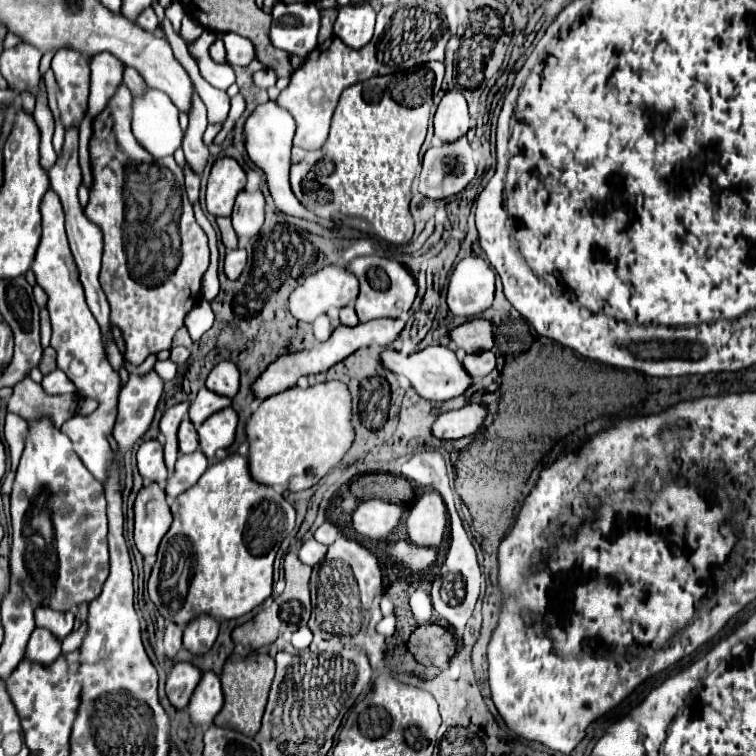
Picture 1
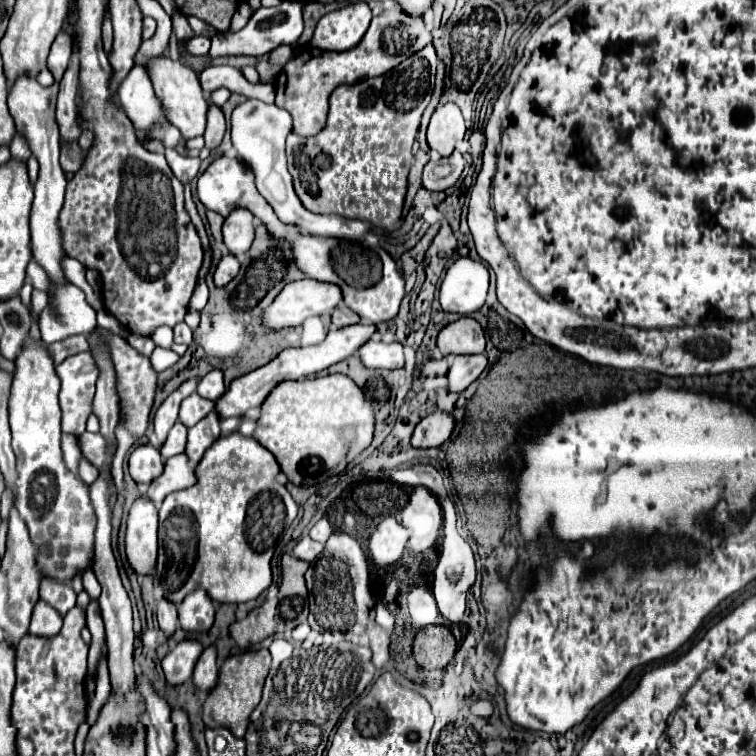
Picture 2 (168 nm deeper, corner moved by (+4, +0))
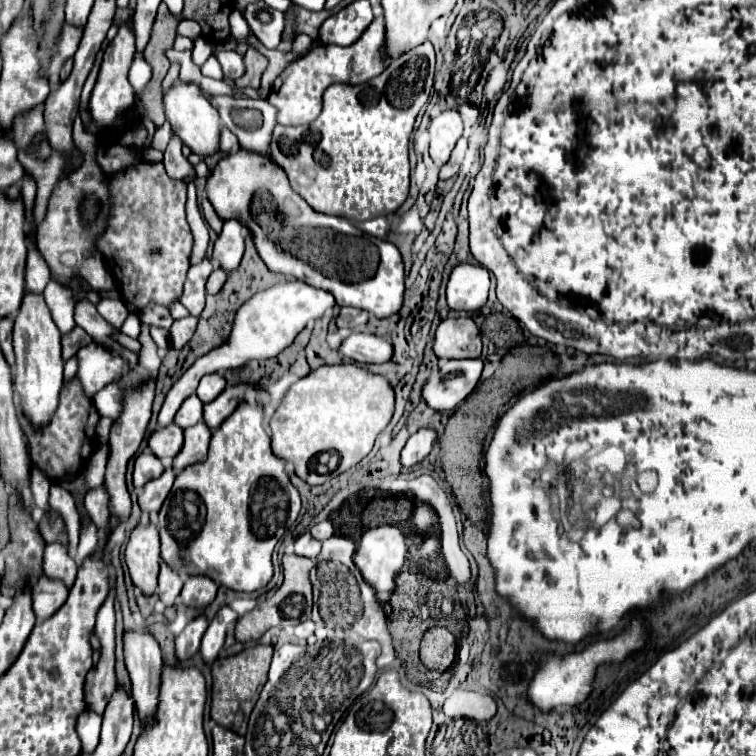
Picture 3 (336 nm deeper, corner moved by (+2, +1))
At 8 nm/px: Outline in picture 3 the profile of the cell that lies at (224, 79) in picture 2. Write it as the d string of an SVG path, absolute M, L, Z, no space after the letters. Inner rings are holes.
M208 58L204 64L202 64L202 74L208 76L208 78L216 78L216 80L224 80L224 74L222 74L222 66L218 64L216 58Z

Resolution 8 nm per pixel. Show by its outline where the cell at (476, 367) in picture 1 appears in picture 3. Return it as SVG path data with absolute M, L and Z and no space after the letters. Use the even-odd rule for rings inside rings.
M448 360L422 390L426 404L438 412L458 406L478 384L482 360Z

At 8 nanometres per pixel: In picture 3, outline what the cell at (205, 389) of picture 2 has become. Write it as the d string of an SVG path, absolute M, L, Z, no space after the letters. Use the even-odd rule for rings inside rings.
M208 374L200 380L196 394L206 404L206 402L212 402L224 388L226 388L226 380L222 374Z

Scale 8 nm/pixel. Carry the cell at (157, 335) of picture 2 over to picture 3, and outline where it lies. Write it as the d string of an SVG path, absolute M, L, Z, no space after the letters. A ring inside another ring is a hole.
M146 306L146 310L140 312L140 318L148 326L156 326L156 328L164 328L164 330L170 330L170 326L174 324L170 310L166 310L164 306Z

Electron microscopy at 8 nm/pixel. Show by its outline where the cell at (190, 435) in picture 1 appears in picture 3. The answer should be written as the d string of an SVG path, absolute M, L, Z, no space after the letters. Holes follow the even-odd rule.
M170 424L170 426L162 428L162 430L156 430L148 438L150 450L160 460L172 460L178 454L178 450L182 450L182 444L184 444L184 432L176 424Z

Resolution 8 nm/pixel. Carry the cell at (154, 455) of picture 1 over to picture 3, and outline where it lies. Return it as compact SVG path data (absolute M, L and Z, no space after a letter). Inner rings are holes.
M142 452L134 460L134 486L140 490L146 482L162 476L164 464L152 454L152 452Z

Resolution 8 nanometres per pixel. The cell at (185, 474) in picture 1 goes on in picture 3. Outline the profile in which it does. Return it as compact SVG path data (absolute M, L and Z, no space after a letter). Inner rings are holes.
M168 466L160 478L150 480L142 488L142 492L138 496L138 504L140 504L142 512L152 514L152 512L158 512L162 508L166 496L170 494L170 486L174 484L174 478L176 478L176 472L172 466Z

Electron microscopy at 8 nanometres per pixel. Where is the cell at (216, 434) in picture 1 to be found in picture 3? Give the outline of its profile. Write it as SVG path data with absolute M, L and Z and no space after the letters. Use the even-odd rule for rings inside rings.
M198 422L198 426L192 426L190 430L184 430L184 446L174 456L174 470L182 472L190 464L198 464L206 460L208 442L210 442L210 428L204 422Z

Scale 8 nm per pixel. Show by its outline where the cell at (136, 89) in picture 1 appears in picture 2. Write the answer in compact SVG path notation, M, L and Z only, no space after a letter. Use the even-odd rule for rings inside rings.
M106 9L104 21L102 21L102 41L104 41L104 51L110 53L110 45L112 45L112 23L110 23L108 9Z

